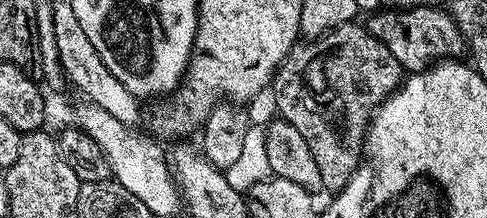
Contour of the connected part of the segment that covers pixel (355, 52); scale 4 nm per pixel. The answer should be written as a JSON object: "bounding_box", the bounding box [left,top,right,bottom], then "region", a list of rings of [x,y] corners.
{"bounding_box":[273,23,405,194],"region":[[[362,23],[343,24],[328,32],[325,40],[335,45],[320,58],[319,68],[311,68],[307,60],[301,61],[299,68],[280,67],[273,89],[278,115],[297,126],[321,169],[324,189],[338,194],[364,159],[363,141],[372,116],[404,83],[405,73],[397,58],[374,40]]]}

